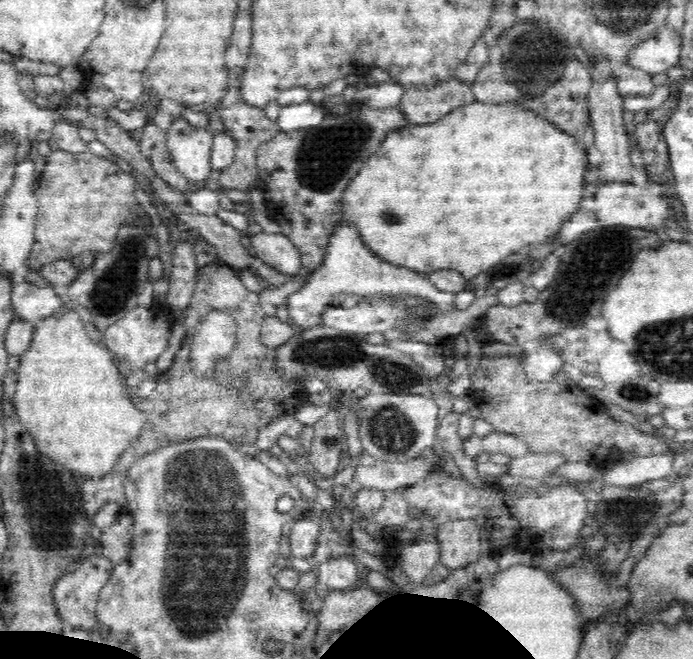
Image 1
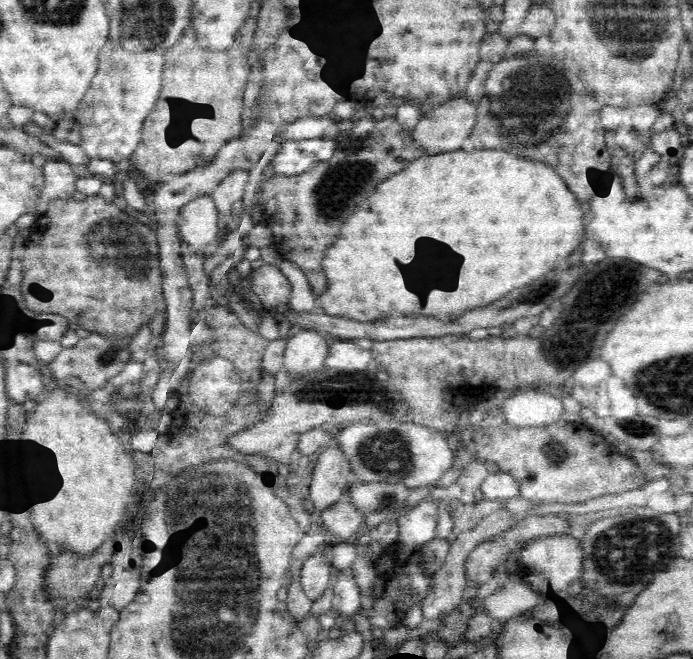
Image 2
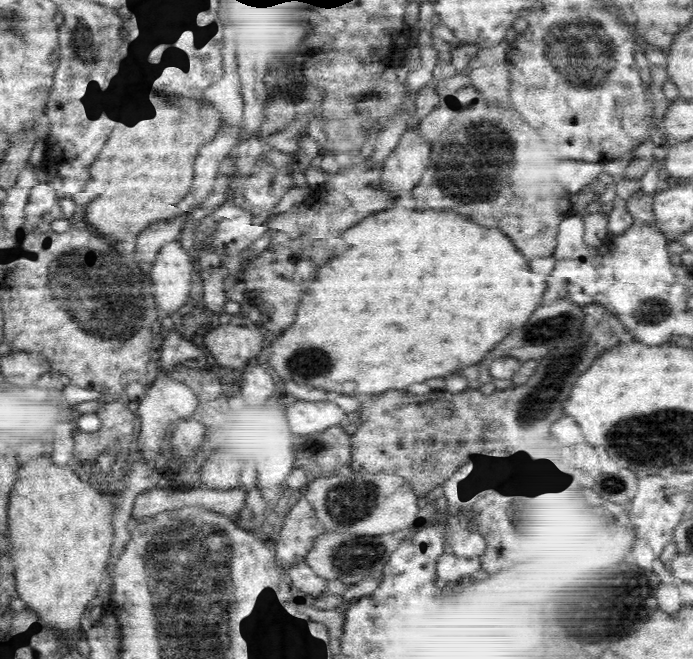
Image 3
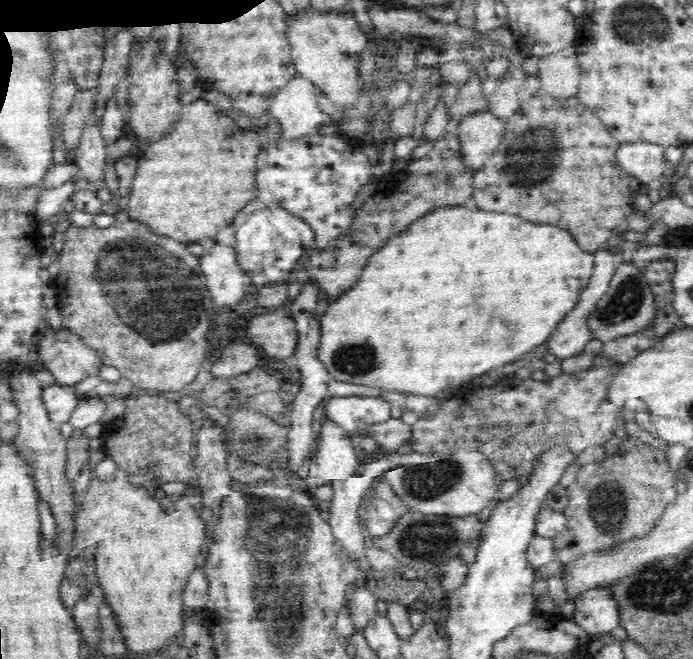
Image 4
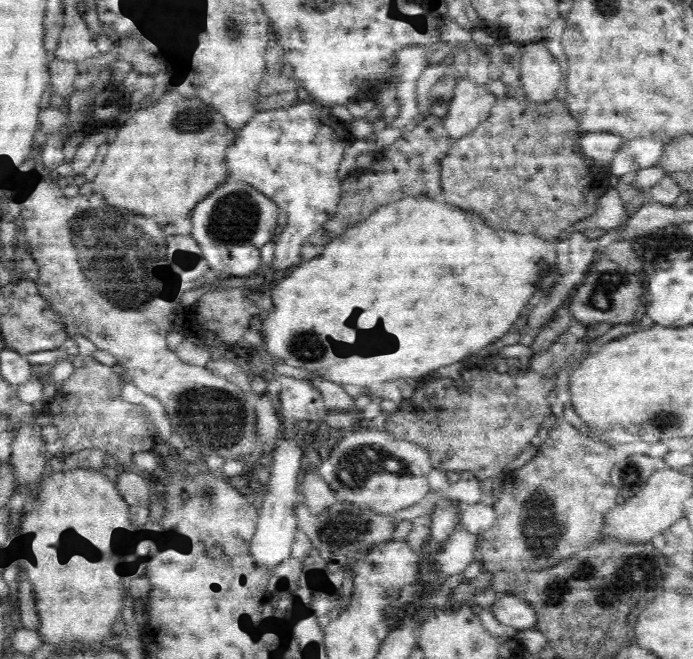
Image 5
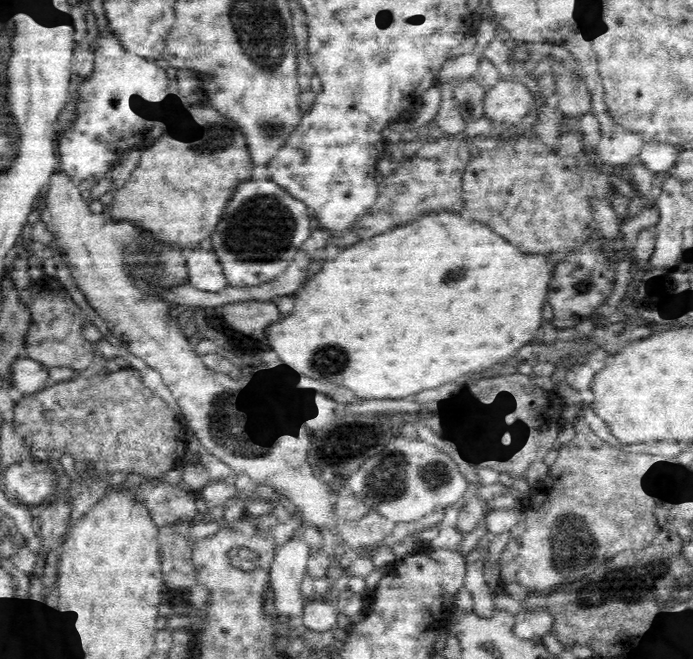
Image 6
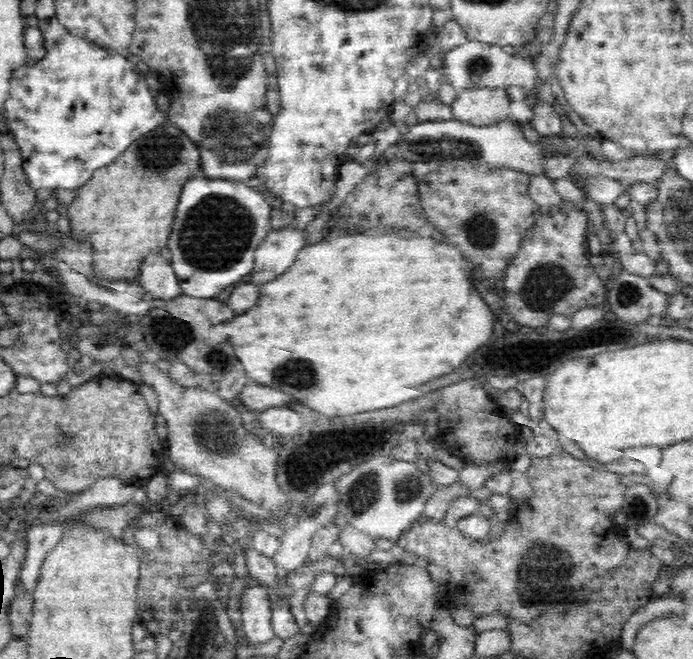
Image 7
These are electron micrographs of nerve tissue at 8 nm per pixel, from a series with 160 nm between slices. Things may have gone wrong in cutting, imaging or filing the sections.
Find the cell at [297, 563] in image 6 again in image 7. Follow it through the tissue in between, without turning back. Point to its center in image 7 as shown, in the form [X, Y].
[256, 601]

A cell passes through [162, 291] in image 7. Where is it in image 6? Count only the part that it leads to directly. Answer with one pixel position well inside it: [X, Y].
[207, 275]

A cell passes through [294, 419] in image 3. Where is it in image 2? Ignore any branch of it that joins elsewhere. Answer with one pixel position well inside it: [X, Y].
[345, 354]

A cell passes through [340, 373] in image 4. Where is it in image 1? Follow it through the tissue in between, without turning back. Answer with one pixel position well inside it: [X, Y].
[488, 179]

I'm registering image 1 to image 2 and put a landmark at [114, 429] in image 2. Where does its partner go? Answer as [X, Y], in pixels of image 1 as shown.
[112, 380]

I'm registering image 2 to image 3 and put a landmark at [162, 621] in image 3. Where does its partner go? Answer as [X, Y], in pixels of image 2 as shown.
[184, 567]

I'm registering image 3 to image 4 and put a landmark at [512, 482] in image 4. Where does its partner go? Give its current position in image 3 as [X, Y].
[427, 510]

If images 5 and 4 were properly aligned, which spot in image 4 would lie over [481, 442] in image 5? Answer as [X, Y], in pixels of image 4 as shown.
[544, 454]

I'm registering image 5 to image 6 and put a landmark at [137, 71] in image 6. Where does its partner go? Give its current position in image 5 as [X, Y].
[109, 69]

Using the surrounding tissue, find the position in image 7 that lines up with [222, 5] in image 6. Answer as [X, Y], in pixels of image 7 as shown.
[186, 1]

